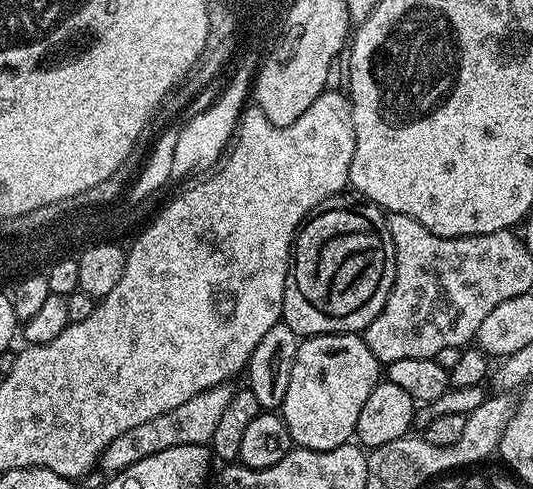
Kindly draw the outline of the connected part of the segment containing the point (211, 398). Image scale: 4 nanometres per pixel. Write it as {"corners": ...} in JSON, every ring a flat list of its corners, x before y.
{"corners":[[227,385,211,387,207,391,197,393,197,397,189,397,185,405,177,405,177,409,169,409,169,413,161,413,161,417,153,417,153,421,145,421,145,425,137,425,137,429,129,429,129,433,121,433,109,441,109,445,101,453,97,464,98,470,107,473,118,473,129,469,145,457,153,457,153,453,161,453,165,449,173,449,177,445,210,444,213,432,221,417,225,417,225,409,231,404,232,388]]}

